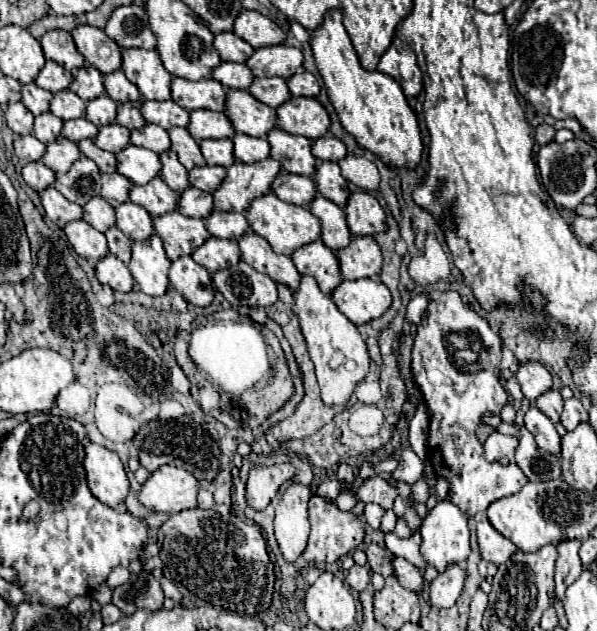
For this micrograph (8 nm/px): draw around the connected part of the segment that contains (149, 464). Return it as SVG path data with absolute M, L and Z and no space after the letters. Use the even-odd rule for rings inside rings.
M189 417L175 419L175 421L163 421L153 419L147 425L141 427L141 431L135 435L135 447L139 451L139 461L147 471L155 471L161 465L177 465L189 469L197 481L213 481L219 473L219 443L203 431L199 423L195 423Z

